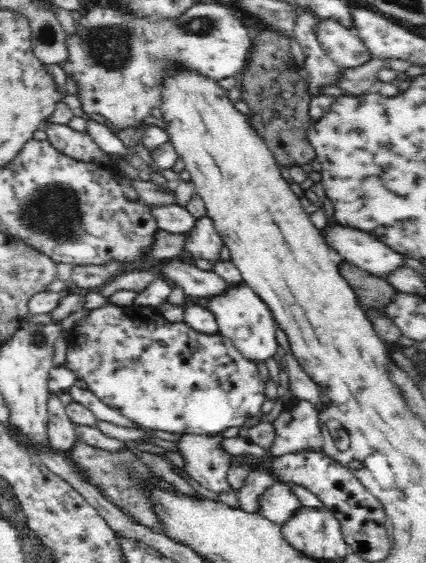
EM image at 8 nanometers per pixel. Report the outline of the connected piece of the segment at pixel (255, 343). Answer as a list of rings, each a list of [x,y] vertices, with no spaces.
[[[235,285],[227,296],[211,298],[207,308],[215,315],[218,333],[231,342],[231,347],[235,348],[245,360],[266,364],[267,360],[271,360],[279,352],[279,342],[275,333],[276,321],[271,309],[249,286]]]

